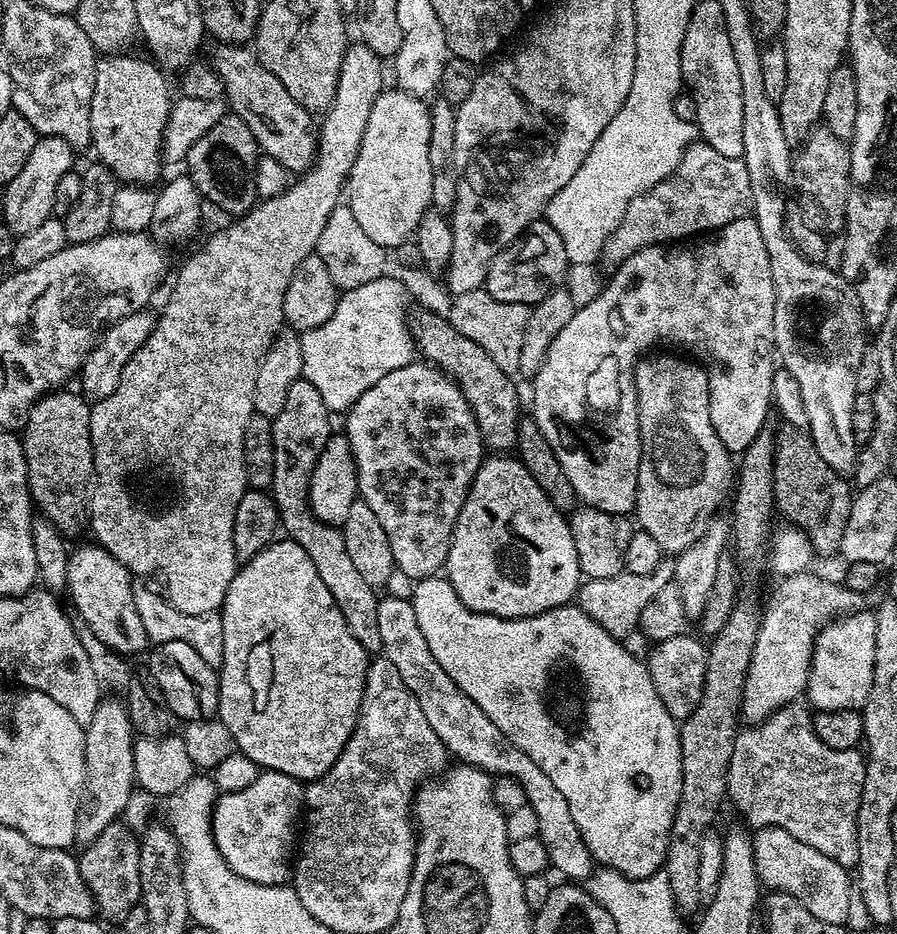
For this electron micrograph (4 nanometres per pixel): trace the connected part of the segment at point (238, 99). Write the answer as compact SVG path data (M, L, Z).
M222 43L215 47L210 67L224 87L223 99L231 115L242 118L242 122L250 126L250 134L254 134L263 155L274 158L290 174L303 174L316 160L318 128L313 113L290 98L286 86L282 86L266 66L262 66L251 47Z

